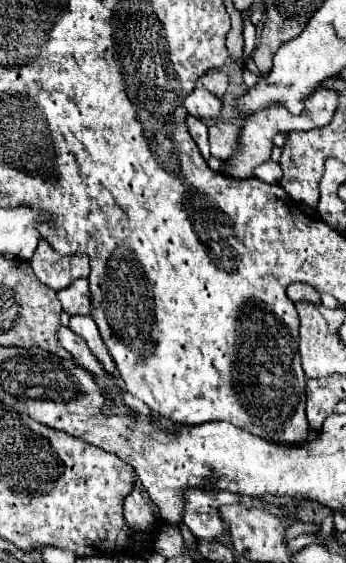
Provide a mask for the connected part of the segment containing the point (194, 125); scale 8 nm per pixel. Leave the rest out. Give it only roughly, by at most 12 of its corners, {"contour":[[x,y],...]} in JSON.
{"contour":[[188,116],[188,132],[204,160],[210,158],[208,130],[202,120]]}

